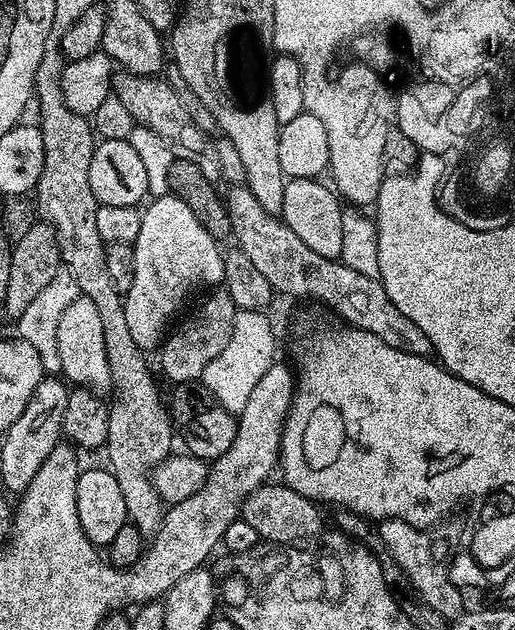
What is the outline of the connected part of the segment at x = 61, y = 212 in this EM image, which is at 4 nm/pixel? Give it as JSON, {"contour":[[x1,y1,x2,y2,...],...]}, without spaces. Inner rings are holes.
{"contour":[[47,49,41,56,41,64,37,64,35,73,34,97,39,98,39,119,37,125,43,137,45,148,45,160,41,168,39,185,34,191,33,198,39,201,38,217,47,222,53,228,55,239,59,245,59,256,62,265,77,280,77,288,82,297,93,300,97,313,101,315,101,328,105,331,105,356,109,360,109,372,111,373,111,384,109,394,115,399,109,402,107,415,109,416,109,436,105,453,111,463,109,469,117,483,121,486,121,493,125,496,125,508,130,525,140,530,144,539,154,539,159,526,163,522,163,511,165,503,157,496,157,492,151,483,151,472,157,468,172,453,171,434,173,438,173,423,169,417,168,409,159,403,159,386,147,367,148,355,141,348,137,348,133,336,129,332,129,324,125,320,125,308,123,298,113,288,113,279,109,277,109,271,105,269,105,243,97,233,97,205,93,196,93,188,89,188,89,160,93,160,93,152,97,145,96,135,93,133,92,123,82,114,74,114,65,102,65,96,61,90,61,78,65,58,62,53,54,49]]}

